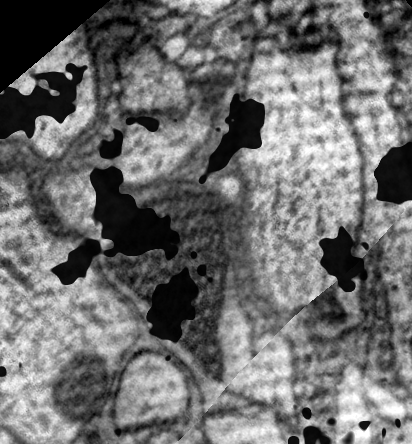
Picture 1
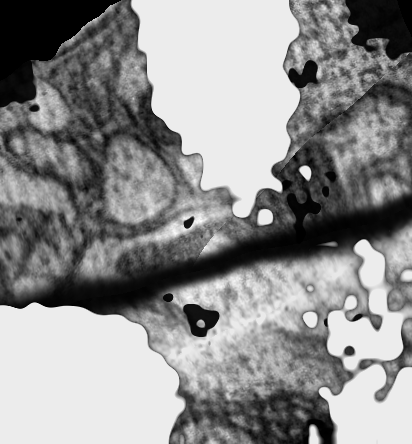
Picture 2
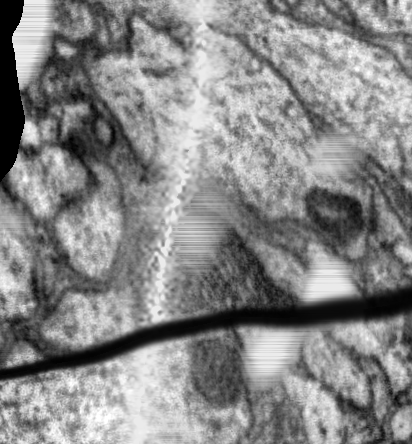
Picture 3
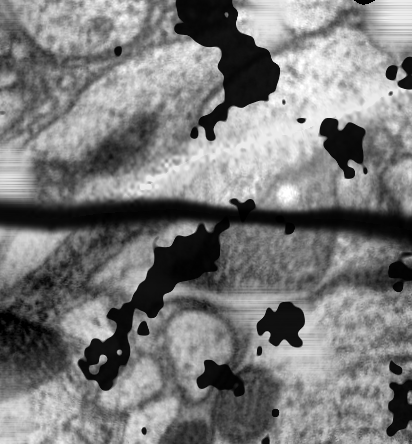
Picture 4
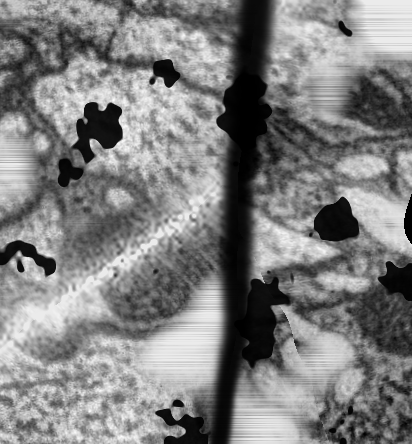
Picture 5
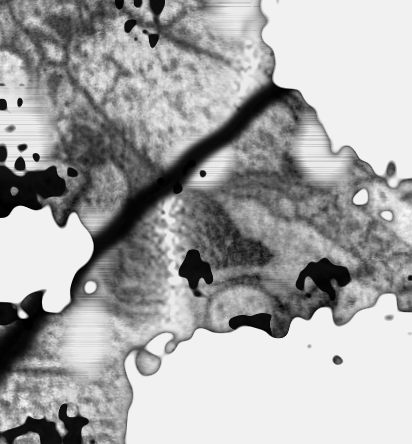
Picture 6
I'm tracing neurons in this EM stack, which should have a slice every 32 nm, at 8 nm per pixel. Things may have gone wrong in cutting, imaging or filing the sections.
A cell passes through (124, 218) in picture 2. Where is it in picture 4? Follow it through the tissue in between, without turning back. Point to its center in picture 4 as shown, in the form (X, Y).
(200, 345)

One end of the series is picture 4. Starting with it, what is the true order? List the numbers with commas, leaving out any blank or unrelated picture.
4, 6, 1, 3, 5, 2

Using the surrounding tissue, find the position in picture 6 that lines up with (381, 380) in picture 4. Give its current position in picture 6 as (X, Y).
(50, 390)

